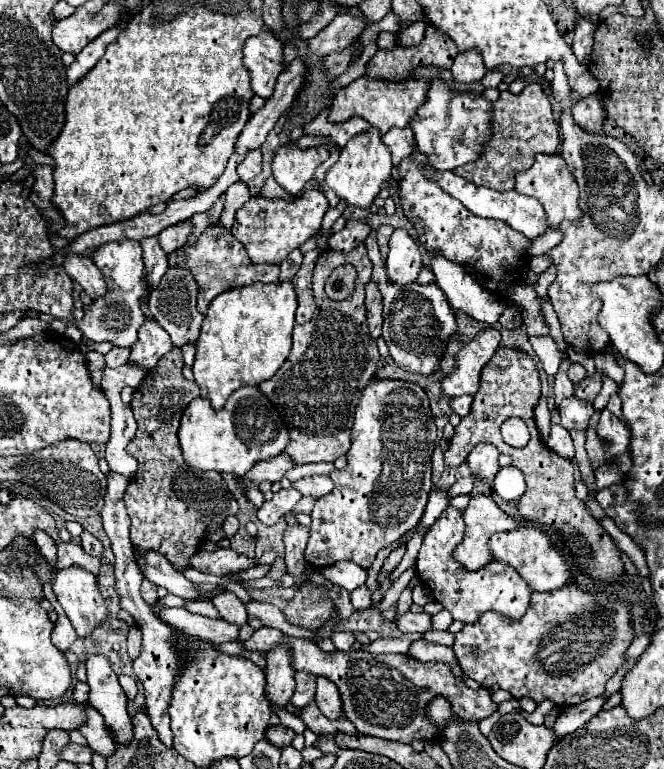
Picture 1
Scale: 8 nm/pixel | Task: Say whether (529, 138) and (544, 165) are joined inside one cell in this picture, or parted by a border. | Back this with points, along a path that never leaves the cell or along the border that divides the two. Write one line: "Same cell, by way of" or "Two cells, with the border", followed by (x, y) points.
Two cells, with the border (514, 191), (515, 176), (518, 175), (518, 173), (526, 172), (529, 168), (531, 168), (531, 166), (534, 164), (536, 155), (553, 155), (559, 152)

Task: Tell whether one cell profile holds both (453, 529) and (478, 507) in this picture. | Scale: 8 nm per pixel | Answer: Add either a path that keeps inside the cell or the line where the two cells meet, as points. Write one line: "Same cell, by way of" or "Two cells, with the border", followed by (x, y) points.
Two cells, with the border (462, 513), (465, 533), (461, 543), (452, 553), (453, 560), (456, 560), (470, 571), (479, 570), (479, 568), (483, 568), (485, 564), (492, 561)

